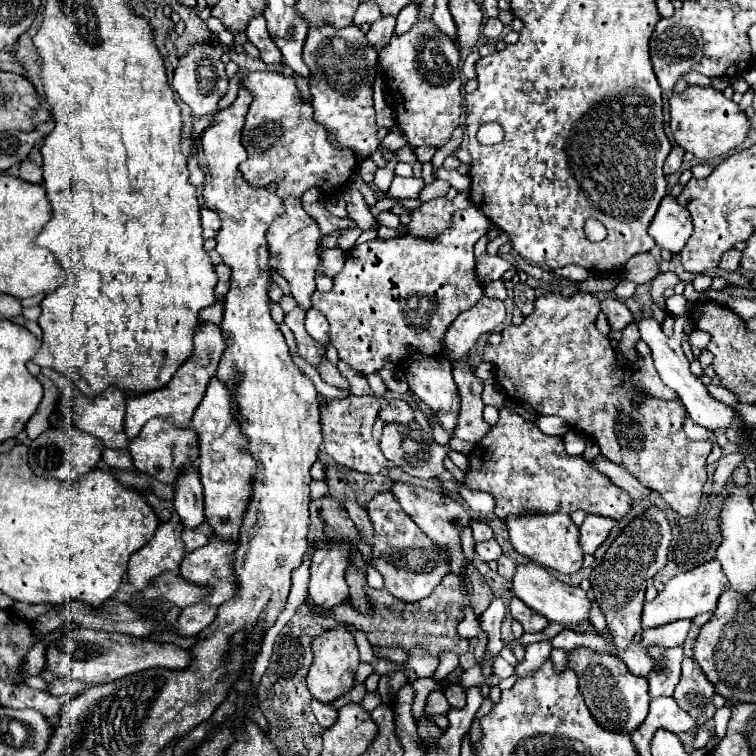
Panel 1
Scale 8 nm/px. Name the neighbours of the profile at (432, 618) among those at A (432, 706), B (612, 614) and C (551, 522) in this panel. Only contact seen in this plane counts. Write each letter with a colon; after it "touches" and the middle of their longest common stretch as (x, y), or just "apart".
A: apart
B: apart
C: apart

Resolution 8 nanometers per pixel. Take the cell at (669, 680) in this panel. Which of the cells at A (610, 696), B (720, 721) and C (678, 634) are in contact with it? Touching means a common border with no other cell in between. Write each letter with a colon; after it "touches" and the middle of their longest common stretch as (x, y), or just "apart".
A: touches (648, 687)
B: apart
C: touches (664, 647)

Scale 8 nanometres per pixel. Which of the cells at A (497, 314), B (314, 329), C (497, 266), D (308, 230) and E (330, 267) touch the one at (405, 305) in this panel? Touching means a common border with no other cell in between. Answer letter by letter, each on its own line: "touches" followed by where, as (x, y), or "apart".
A: touches (453, 321)
B: touches (325, 319)
C: touches (475, 272)
D: touches (310, 298)
E: touches (342, 266)

